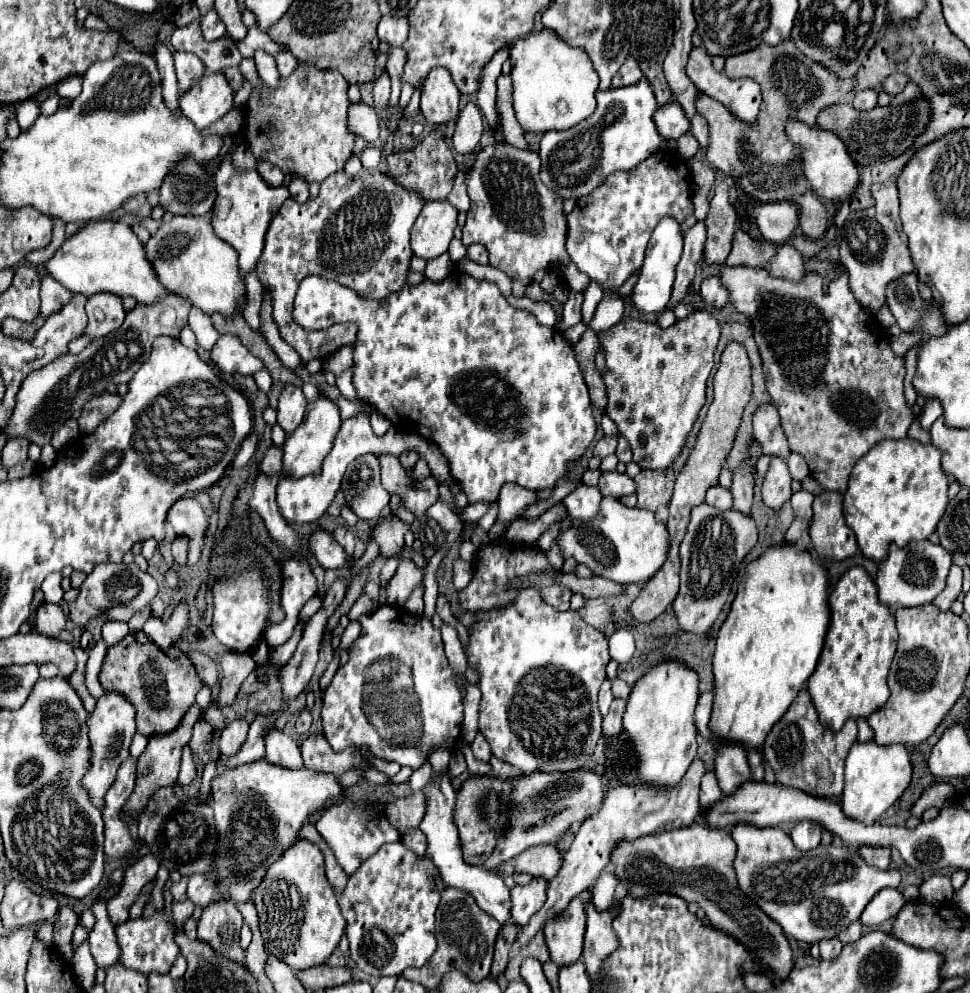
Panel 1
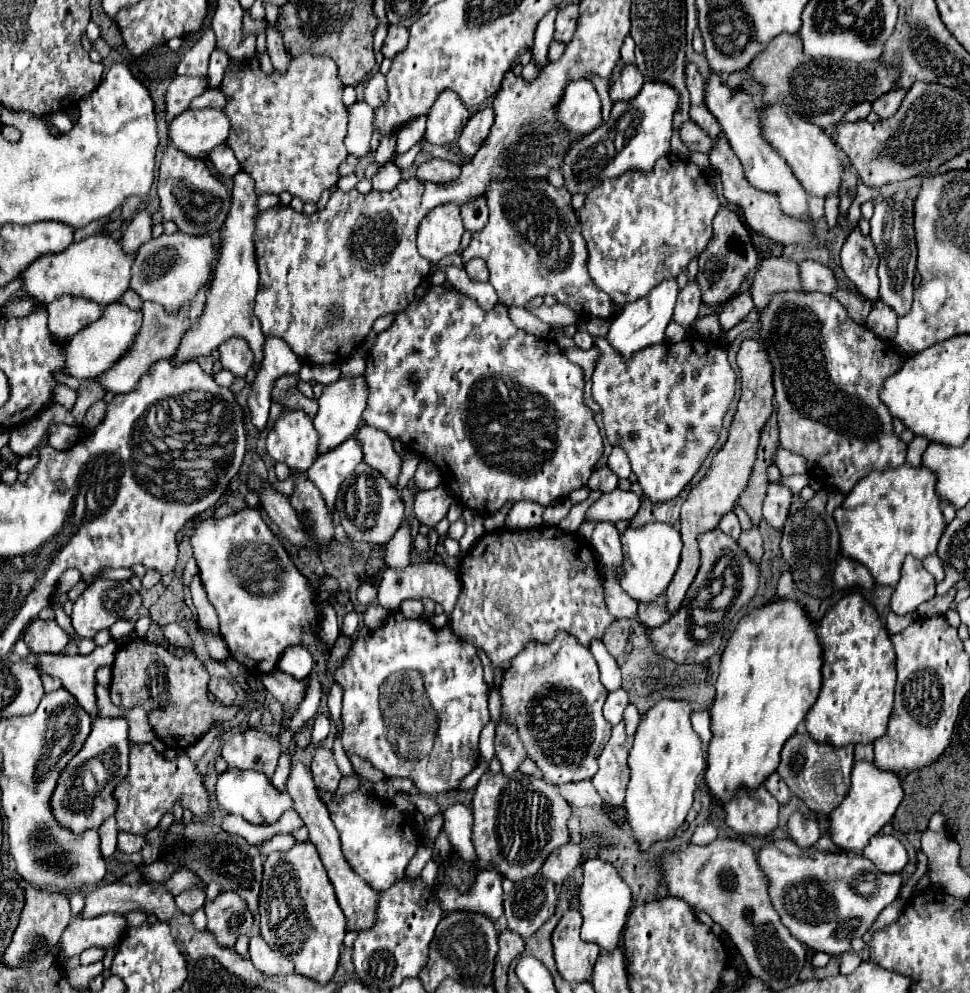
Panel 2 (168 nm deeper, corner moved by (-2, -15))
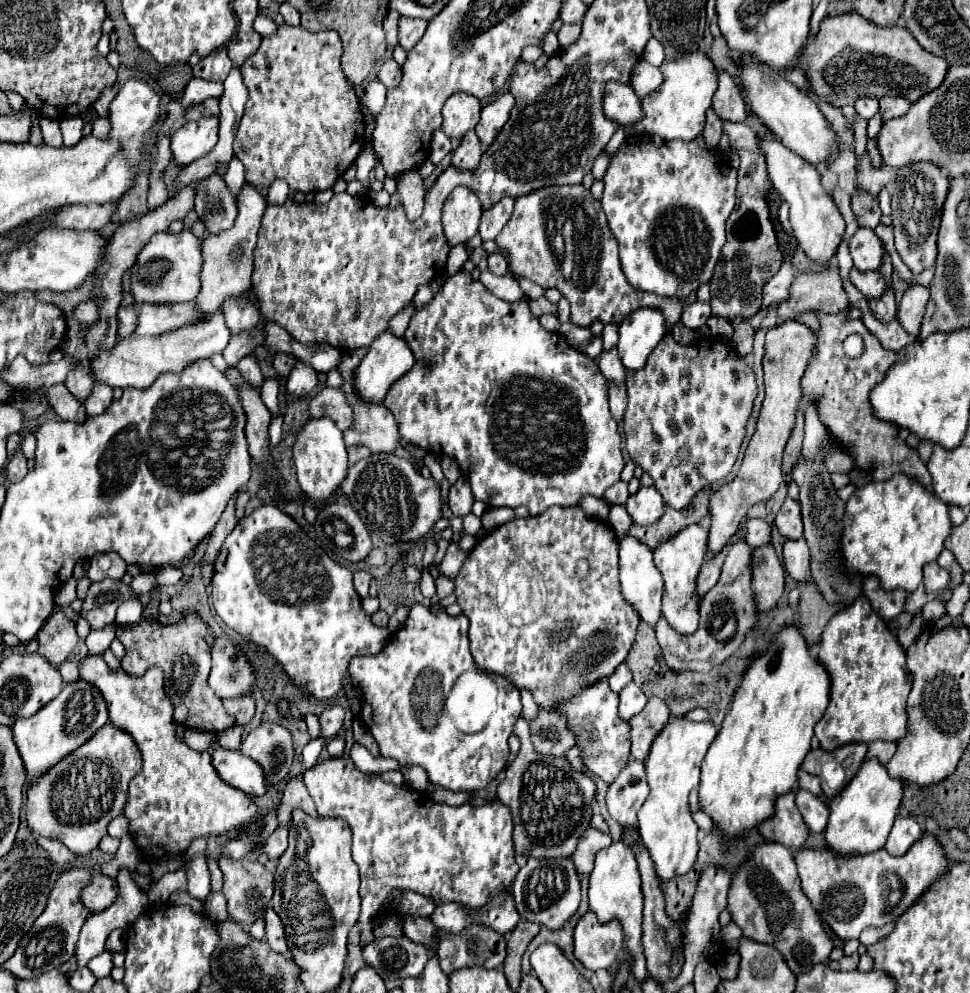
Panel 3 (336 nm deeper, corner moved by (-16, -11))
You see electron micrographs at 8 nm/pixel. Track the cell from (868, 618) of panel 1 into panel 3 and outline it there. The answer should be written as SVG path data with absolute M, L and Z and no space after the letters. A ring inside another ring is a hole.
M866 596L856 598L852 606L838 612L820 636L820 650L816 660L826 668L830 676L830 704L824 718L816 724L816 738L820 748L832 752L838 746L850 742L870 744L874 740L898 742L907 732L906 705L910 694L910 676L906 672L906 654L896 636L888 630L886 622L872 610Z

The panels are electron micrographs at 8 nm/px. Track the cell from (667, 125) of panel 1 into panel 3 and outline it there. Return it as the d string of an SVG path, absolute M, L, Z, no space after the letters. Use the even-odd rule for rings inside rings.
M724 122L724 132L730 138L732 150L760 150L758 136L760 132L754 130L752 124L748 122Z

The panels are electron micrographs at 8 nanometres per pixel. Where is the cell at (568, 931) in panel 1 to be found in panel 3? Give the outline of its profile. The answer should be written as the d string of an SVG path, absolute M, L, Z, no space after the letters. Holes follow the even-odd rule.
M586 912L574 930L574 956L588 968L610 968L624 950L624 932L618 920L600 924L592 912Z

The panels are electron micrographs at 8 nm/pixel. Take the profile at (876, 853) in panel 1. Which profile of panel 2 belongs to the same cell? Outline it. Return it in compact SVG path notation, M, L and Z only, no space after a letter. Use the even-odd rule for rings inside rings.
M876 834L870 838L868 846L862 850L862 856L866 856L878 870L886 874L898 874L908 862L904 846L890 834Z

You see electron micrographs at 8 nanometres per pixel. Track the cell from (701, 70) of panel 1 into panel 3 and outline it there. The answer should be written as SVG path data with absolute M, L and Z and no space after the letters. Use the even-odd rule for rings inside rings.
M772 134L760 136L760 148L766 156L768 174L770 174L774 188L790 204L790 224L792 224L792 230L794 230L794 236L800 248L806 252L806 256L812 262L818 262L818 264L830 262L840 242L844 240L846 224L832 196L824 190L818 170L812 164L808 164L804 158L796 156L792 150L784 148L784 144L780 144Z

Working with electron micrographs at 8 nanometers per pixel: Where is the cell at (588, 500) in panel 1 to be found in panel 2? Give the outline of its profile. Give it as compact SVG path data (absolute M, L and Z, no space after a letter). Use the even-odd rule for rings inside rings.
M600 520L594 526L590 544L594 548L596 558L610 570L618 570L622 564L622 546L620 546L620 534L608 520Z

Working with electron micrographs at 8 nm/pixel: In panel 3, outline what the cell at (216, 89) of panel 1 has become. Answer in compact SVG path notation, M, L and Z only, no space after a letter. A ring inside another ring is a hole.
M218 116L200 118L198 122L186 122L172 134L172 160L178 166L188 166L190 162L206 156L218 142Z

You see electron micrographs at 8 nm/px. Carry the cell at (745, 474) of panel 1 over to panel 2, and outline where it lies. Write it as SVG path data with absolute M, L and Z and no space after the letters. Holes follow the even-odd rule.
M752 526L750 530L744 530L738 538L738 544L750 554L750 558L754 562L760 562L760 558L762 558L762 536L760 536L760 530L756 526Z

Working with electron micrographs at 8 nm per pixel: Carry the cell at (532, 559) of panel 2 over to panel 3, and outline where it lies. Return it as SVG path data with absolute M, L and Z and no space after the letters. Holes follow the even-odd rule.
M580 506L548 508L548 512L544 512L540 516L512 518L506 524L502 524L500 528L488 532L482 540L478 540L478 544L470 550L460 574L456 576L456 588L454 588L454 594L458 598L462 612L470 618L470 650L472 650L476 666L508 678L518 690L528 690L532 694L532 698L536 700L536 704L544 710L558 708L564 700L574 698L580 690L592 686L596 680L602 680L602 678L608 678L610 674L614 674L614 670L626 660L626 656L632 648L634 636L636 636L638 622L640 622L640 618L636 616L636 610L622 598L620 582L618 582L616 552L618 552L618 538L614 534L612 526L606 522L600 522L596 518L590 518ZM580 558L588 558L588 562L590 562L590 574L586 578L576 576L576 564Z

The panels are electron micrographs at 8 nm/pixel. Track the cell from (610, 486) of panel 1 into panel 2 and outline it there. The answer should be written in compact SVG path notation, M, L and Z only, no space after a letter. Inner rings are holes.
M616 488L614 492L608 492L600 500L596 500L588 508L584 520L610 520L610 522L630 520L638 512L638 508L640 508L640 496L636 496L632 490Z

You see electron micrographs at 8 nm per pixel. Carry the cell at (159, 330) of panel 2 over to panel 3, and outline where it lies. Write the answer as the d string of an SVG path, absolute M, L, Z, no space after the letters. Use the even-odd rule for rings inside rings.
M244 186L238 196L238 218L234 228L210 234L202 246L202 288L196 298L200 310L206 314L212 314L220 310L222 302L228 296L240 296L242 292L250 290L250 276L254 270L254 248L256 248L256 236L260 230L260 220L264 216L264 208L268 206L266 198L252 186Z

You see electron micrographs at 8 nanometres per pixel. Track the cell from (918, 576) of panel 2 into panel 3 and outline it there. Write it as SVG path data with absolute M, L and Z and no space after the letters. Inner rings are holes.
M930 562L924 566L924 586L928 594L942 594L948 588L950 574L940 568L936 562Z

